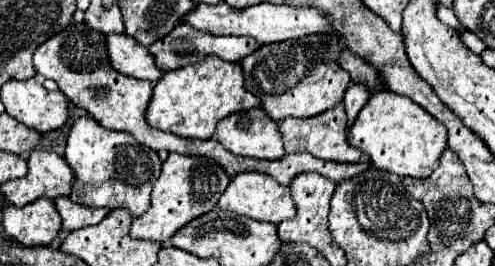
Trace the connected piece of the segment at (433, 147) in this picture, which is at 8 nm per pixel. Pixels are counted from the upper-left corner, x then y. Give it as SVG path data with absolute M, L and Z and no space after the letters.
M386 89L374 93L366 107L362 107L348 131L348 143L364 151L378 169L400 177L428 177L436 169L440 153L446 149L446 129L410 97Z

